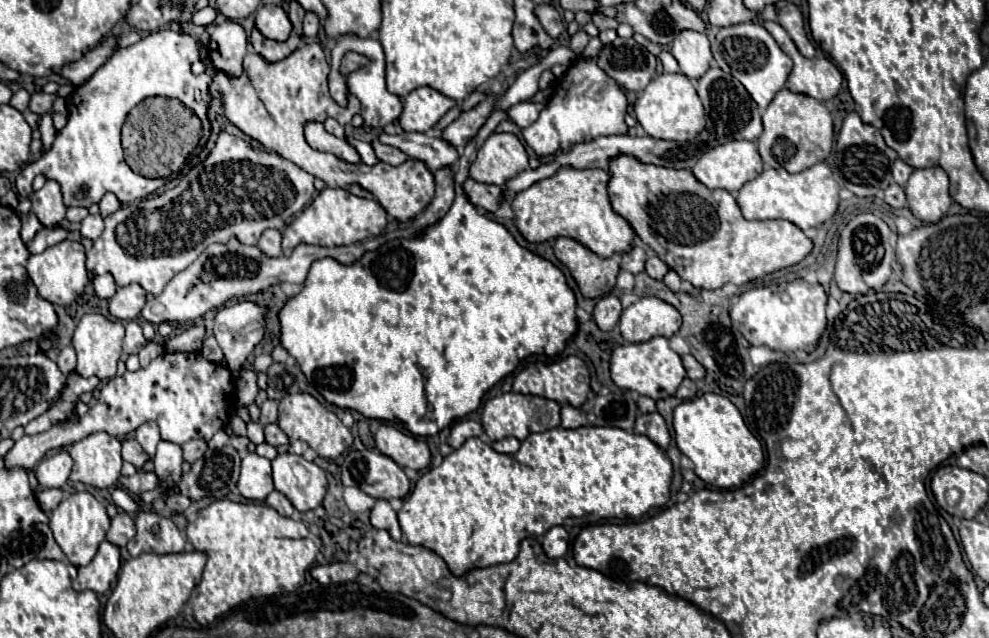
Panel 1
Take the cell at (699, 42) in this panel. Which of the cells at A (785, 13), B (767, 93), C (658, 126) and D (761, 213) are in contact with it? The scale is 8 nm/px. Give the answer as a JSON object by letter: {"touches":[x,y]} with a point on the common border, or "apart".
{"A":"apart","B":{"touches":[711,51]},"C":{"touches":[686,77]},"D":"apart"}

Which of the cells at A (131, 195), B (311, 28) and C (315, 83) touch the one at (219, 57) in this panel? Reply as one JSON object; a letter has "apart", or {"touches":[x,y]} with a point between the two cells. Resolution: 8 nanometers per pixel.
{"A":{"touches":[211,61]},"B":"apart","C":{"touches":[242,68]}}

